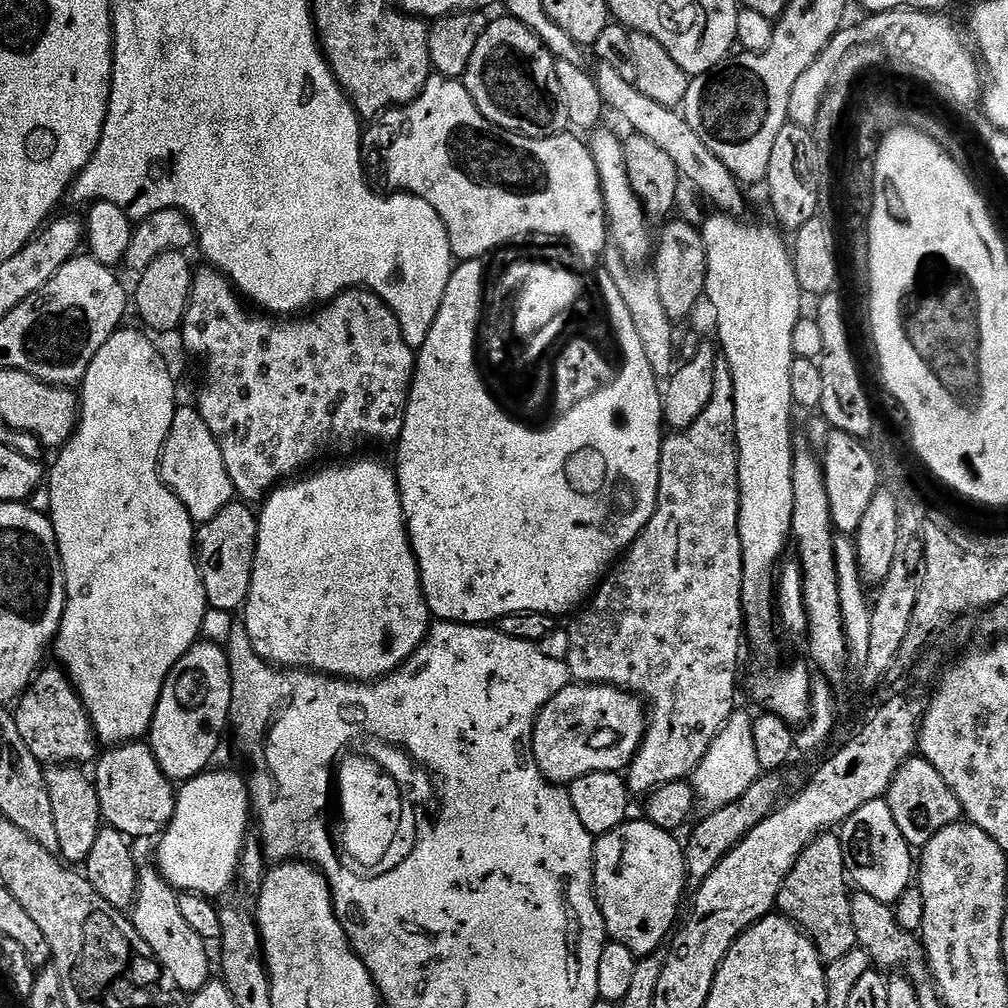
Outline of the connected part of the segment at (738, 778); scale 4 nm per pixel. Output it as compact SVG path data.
M743 710L733 712L726 726L714 738L710 750L706 750L696 771L692 773L690 783L696 791L699 807L704 808L705 813L722 810L722 806L730 806L730 802L742 798L742 794L746 794L746 790L750 790L750 786L754 786L754 782L762 774L753 719L753 713Z

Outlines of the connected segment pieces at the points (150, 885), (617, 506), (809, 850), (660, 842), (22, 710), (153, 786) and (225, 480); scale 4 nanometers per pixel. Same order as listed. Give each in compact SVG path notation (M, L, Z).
M141 867L140 885L136 891L136 903L130 909L132 925L138 930L140 937L150 946L152 955L160 963L161 969L168 972L171 983L185 994L195 994L206 986L214 972L214 964L208 961L209 945L182 918L182 910L178 910L180 896L164 875L155 867Z
M472 262L468 268L463 268L460 263L457 263L452 269L452 277L446 286L446 294L442 298L438 318L434 318L434 326L430 326L430 334L426 342L418 349L416 374L412 377L408 409L404 415L404 425L398 441L400 449L396 452L396 464L394 463L396 481L402 498L404 521L408 524L408 536L412 539L412 549L420 567L422 590L428 603L428 611L437 621L449 620L455 624L488 626L503 619L504 616L520 613L541 612L543 615L555 618L562 617L563 612L575 613L595 593L610 566L615 565L632 547L640 536L641 530L648 525L650 518L656 513L662 443L660 428L665 427L662 388L650 368L646 348L642 344L642 338L638 336L634 318L631 317L625 299L618 292L618 287L610 278L610 274L601 271L599 276L600 292L604 295L604 304L608 307L612 328L616 331L616 344L620 347L620 369L609 384L607 381L598 390L598 394L592 396L592 400L588 400L588 404L580 404L580 408L576 408L576 412L572 412L568 420L560 420L556 428L551 428L548 432L540 432L540 436L536 436L536 432L524 432L524 428L516 428L512 420L504 420L504 416L500 416L500 412L492 408L491 398L484 396L484 388L480 388L480 380L476 380L476 372L472 364L472 348L474 329L476 329L478 282L486 276L478 272L476 262Z
M829 830L805 846L794 870L790 870L780 891L778 912L804 929L816 941L821 960L831 962L858 947L854 918L850 918L851 901L850 881L844 871L842 842L835 831Z
M629 818L614 830L595 837L592 873L596 883L596 901L604 919L609 937L615 943L626 946L638 958L659 953L660 943L673 935L676 915L684 900L684 887L690 884L688 867L684 857L684 844L676 841L673 833L662 830L651 820Z
M59 666L48 667L41 667L28 691L15 705L18 734L22 734L22 742L26 742L30 754L34 754L40 764L91 765L98 756L98 737L92 729L92 719L88 716L86 706L80 701L80 695L68 673Z
M151 743L117 744L105 752L108 753L105 756L103 753L94 764L94 783L103 823L129 838L159 837L172 823L178 792L162 766L158 766Z
M177 407L170 434L164 443L164 452L160 456L160 477L164 485L183 502L197 525L210 522L218 510L233 503L232 483L230 474L226 474L226 462L222 462L222 450L210 426L206 426L199 407Z

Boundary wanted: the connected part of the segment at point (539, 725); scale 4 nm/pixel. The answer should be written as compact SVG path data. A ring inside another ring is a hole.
M570 682L560 692L557 699L549 702L542 709L540 715L536 718L536 729L532 732L532 756L538 762L542 774L550 784L567 786L573 780L582 778L591 772L618 772L623 773L632 759L636 757L636 752L640 749L640 743L644 740L644 734L648 731L649 717L646 715L646 704L639 695L633 694L623 688L617 688L615 684L581 684L579 682Z

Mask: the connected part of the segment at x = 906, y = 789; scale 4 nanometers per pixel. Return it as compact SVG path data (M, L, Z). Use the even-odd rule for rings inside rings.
M913 754L894 774L886 799L890 814L894 814L894 822L898 822L898 830L902 830L902 838L916 850L923 849L938 830L946 830L946 826L957 823L962 816L954 790L946 786L942 774L938 774L938 770L919 754Z

